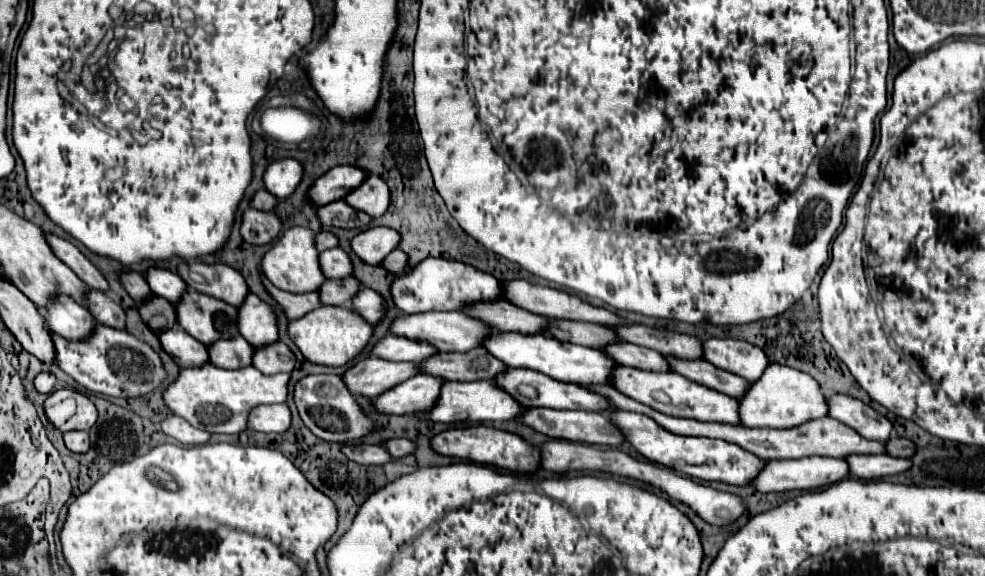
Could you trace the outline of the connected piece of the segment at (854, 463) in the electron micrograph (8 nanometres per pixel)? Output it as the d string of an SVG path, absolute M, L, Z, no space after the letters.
M849 455L845 457L851 475L857 479L881 479L903 473L911 467L911 459L897 459L889 455Z

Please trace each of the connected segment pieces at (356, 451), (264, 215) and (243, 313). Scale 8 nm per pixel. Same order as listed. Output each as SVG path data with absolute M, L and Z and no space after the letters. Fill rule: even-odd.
M353 443L343 447L343 453L361 465L385 465L391 461L391 455L383 445L369 445L369 443Z
M247 209L243 213L241 223L241 235L251 245L267 245L275 241L275 237L281 231L281 219L275 211L259 211L259 209Z
M251 293L239 309L239 331L255 347L277 343L279 327L273 307Z

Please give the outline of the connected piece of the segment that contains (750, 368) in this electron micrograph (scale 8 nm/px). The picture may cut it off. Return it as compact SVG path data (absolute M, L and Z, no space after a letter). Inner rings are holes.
M709 339L703 343L705 361L755 383L771 363L763 349L739 339Z

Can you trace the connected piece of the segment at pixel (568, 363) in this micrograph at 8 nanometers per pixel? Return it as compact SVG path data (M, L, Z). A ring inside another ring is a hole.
M493 333L483 341L489 353L501 359L511 367L525 367L539 373L547 373L549 377L563 383L579 383L579 385L611 385L611 373L617 367L615 359L607 357L607 353L575 343L565 343L553 339L549 335L521 335L521 333Z

